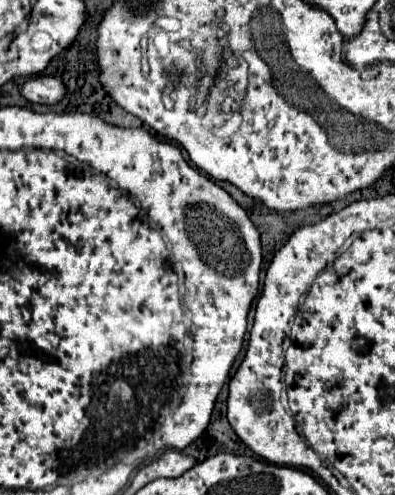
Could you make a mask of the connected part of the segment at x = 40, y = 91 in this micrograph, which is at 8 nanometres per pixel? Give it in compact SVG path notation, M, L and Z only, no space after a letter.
M37 76L23 84L23 96L39 104L57 104L63 100L67 88L59 76Z

